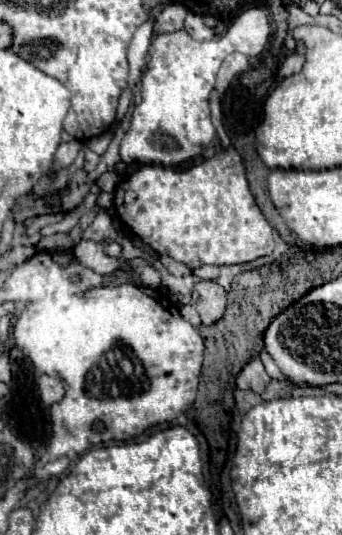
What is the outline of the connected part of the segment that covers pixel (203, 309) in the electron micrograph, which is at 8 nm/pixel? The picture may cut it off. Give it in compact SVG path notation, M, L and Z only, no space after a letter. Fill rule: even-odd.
M200 280L192 288L192 306L198 310L202 324L214 324L226 308L226 290L214 280Z

